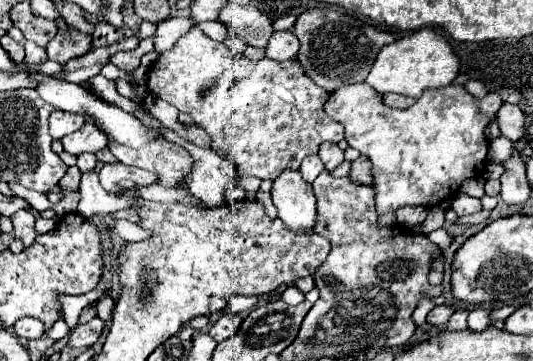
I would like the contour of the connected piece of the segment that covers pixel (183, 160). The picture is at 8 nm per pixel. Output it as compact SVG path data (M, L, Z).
M108 139L108 151L124 165L154 171L164 187L182 187L192 167L190 153L170 141L150 141L142 149L130 149Z

